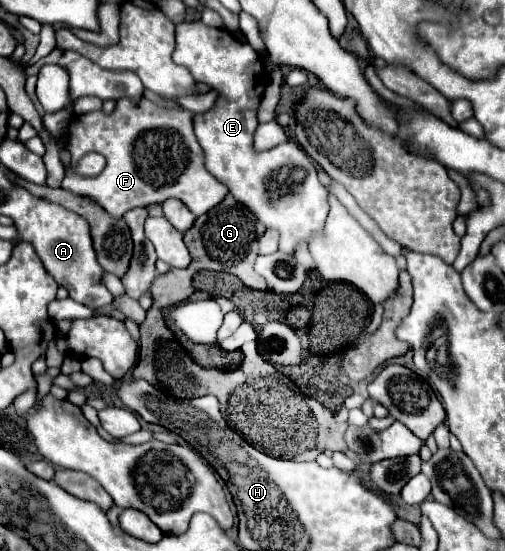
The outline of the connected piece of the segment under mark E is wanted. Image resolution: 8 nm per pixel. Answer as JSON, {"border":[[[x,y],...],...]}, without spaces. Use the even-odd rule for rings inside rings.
{"border":[[[185,20],[177,24],[175,34],[177,34],[177,48],[173,52],[173,60],[185,66],[197,82],[205,82],[219,92],[219,98],[211,110],[193,116],[193,130],[205,154],[205,168],[221,184],[229,188],[229,192],[233,194],[233,198],[237,198],[237,202],[249,206],[249,210],[253,210],[253,216],[267,230],[277,230],[279,250],[293,256],[299,242],[307,242],[309,238],[321,234],[329,212],[329,202],[327,202],[329,192],[317,178],[315,162],[295,142],[288,141],[265,152],[257,152],[253,146],[253,134],[257,128],[257,106],[261,102],[269,78],[262,56],[259,56],[247,42],[243,44],[231,38],[227,30],[209,28],[201,20],[193,20],[193,22]]]}

